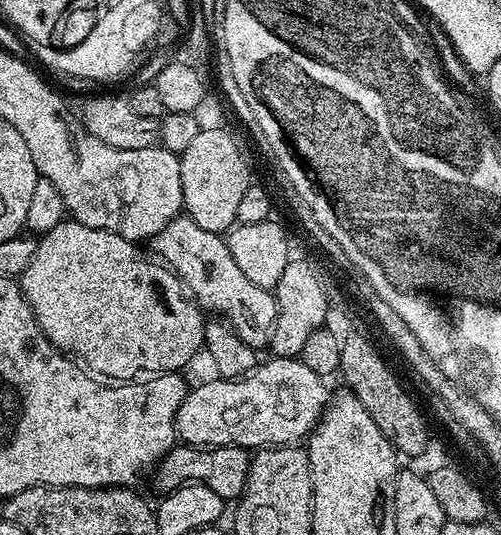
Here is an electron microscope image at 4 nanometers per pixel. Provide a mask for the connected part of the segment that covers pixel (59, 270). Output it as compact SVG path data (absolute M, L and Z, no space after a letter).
M74 220L58 222L47 234L38 239L35 247L33 260L25 268L25 272L18 279L20 288L23 290L25 300L30 304L31 311L39 321L39 327L45 332L45 336L52 344L64 354L74 356L88 371L102 376L107 380L135 380L144 370L144 375L154 376L156 374L169 374L182 371L182 366L187 366L195 358L195 353L204 349L203 327L205 325L204 311L199 309L195 299L187 293L183 281L178 278L175 271L162 261L156 260L142 245L125 240L113 232L105 232L101 228L89 228L85 224Z

